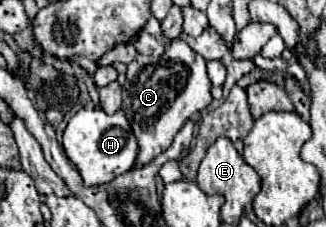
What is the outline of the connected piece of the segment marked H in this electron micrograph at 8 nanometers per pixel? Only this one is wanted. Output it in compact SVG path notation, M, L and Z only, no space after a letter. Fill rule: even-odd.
M88 107L80 109L68 121L68 127L64 129L62 145L68 159L80 171L84 185L110 183L118 175L130 171L138 157L138 141L122 111L116 111L114 115L106 115L102 109L88 109Z

